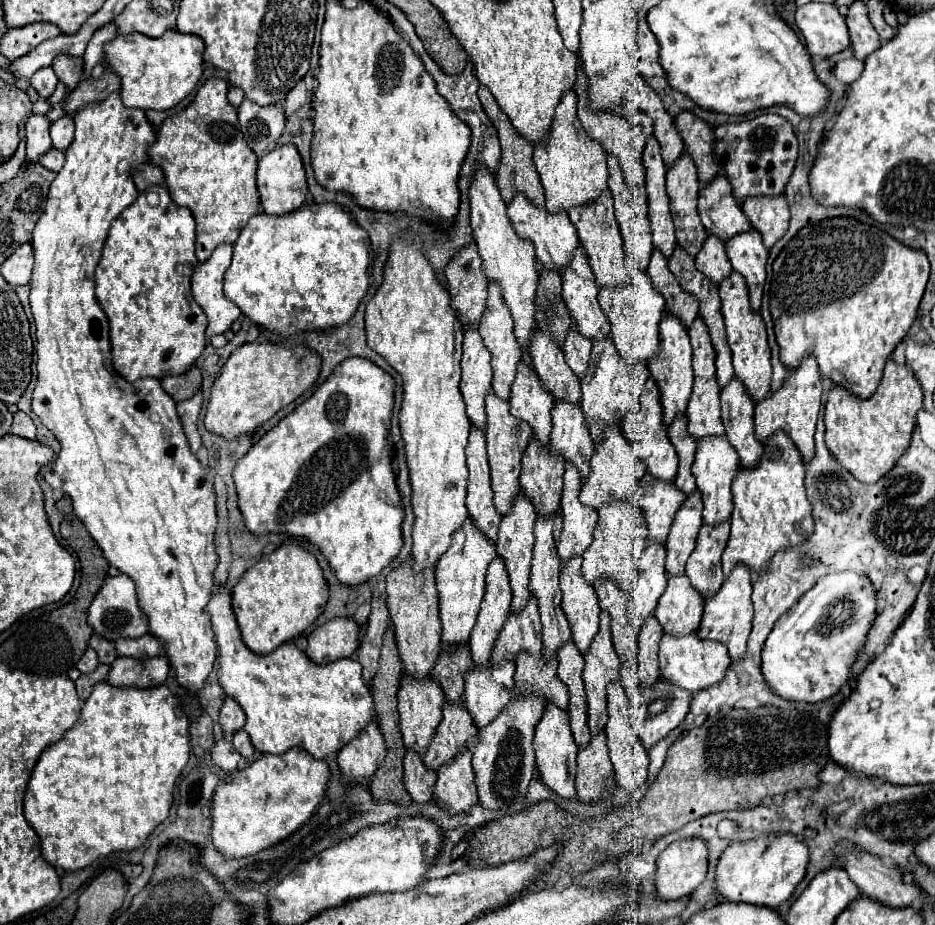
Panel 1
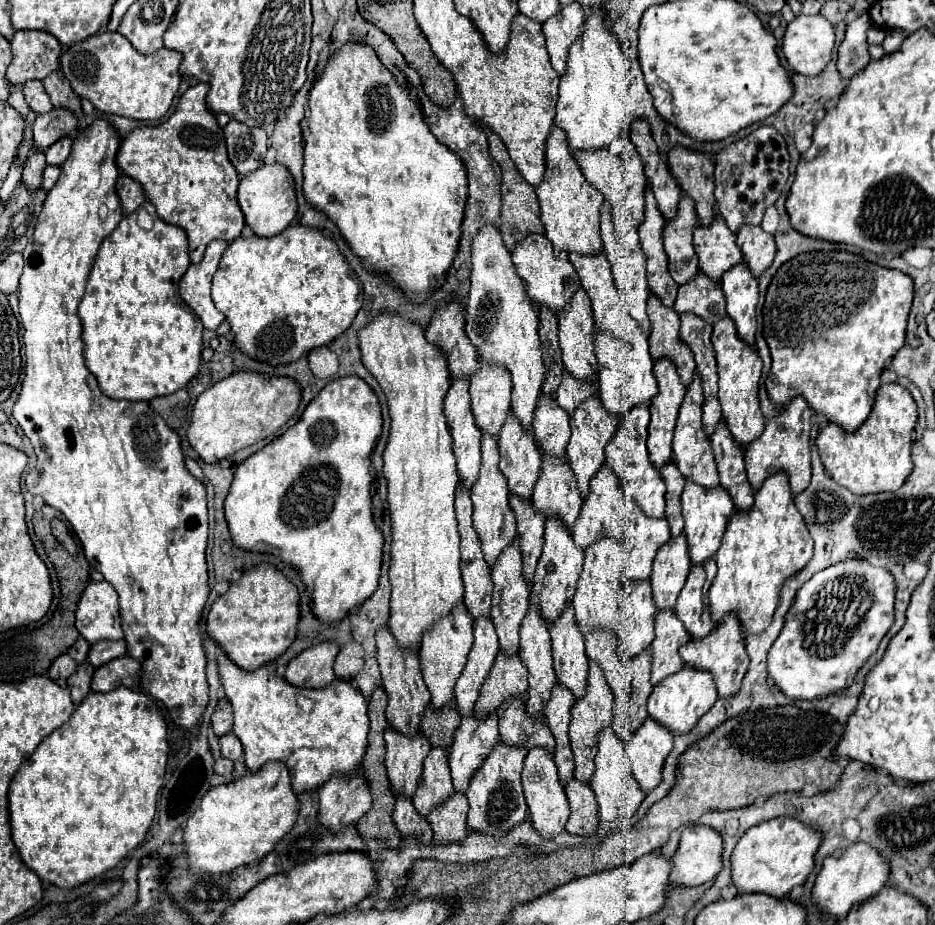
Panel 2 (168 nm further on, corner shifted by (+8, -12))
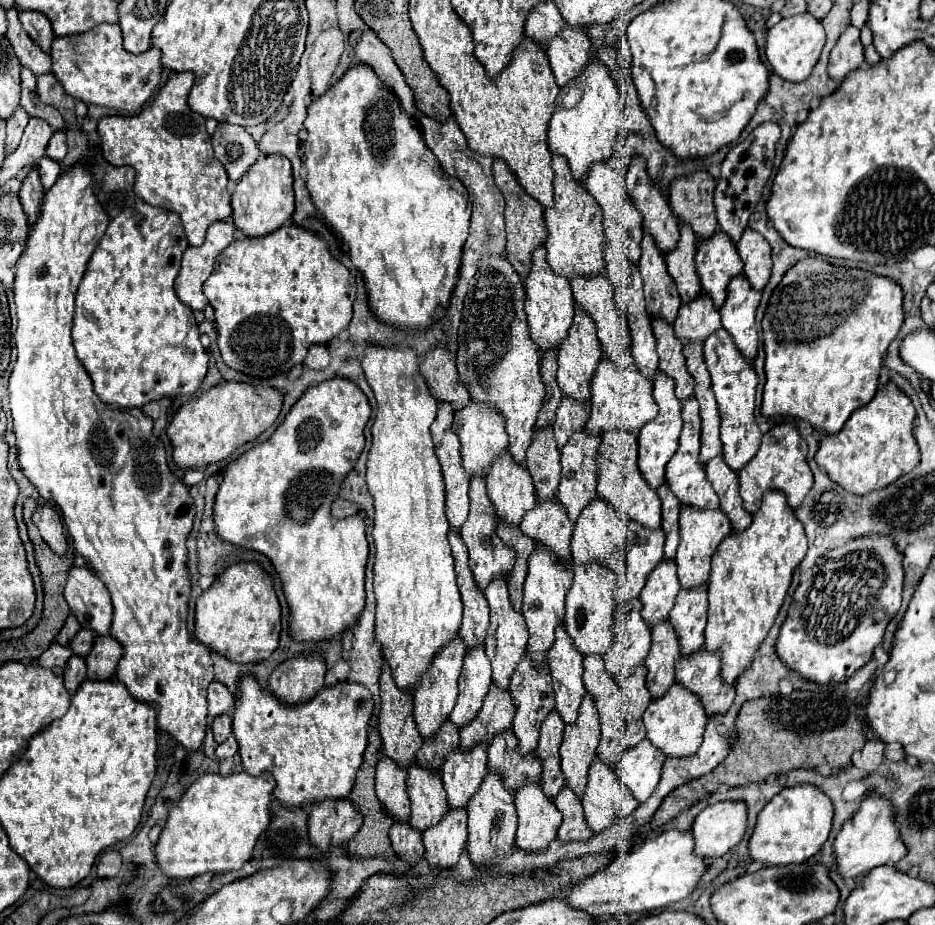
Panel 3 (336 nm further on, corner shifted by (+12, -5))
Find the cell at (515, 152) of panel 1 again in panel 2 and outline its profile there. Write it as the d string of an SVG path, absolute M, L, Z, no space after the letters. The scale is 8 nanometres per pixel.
M483 124L481 128L483 128L483 132L489 138L489 152L491 152L491 156L499 162L499 166L503 170L503 184L501 184L501 228L499 230L501 230L505 246L511 250L519 240L523 240L523 236L527 236L531 232L543 234L543 224L539 220L539 202L537 202L533 186L519 174L517 166L509 158L509 152L507 152L503 140L491 128L487 128L487 124Z

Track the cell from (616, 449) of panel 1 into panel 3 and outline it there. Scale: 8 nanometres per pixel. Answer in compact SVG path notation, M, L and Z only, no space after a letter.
M595 497L587 509L579 515L579 521L575 523L573 529L573 539L571 539L571 553L575 565L585 565L585 563L599 563L609 567L615 575L617 581L621 583L627 571L627 551L625 551L625 523L621 517L617 517L615 509L611 505L605 505L603 499Z

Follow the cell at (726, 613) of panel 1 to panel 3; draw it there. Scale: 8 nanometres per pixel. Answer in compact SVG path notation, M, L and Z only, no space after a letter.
M701 649L691 657L681 657L675 665L675 681L699 695L707 717L725 715L733 705L735 687L721 683L717 653L707 653Z

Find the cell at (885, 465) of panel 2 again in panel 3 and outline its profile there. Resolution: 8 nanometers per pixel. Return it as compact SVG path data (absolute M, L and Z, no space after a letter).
M889 381L877 389L873 401L849 417L837 435L827 435L821 439L815 461L827 471L831 481L839 483L853 495L867 495L883 489L915 469L919 463L919 447L913 437L913 419L913 403L895 383Z

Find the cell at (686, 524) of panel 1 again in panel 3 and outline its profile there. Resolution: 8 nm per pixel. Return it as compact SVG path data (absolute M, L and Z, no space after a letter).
M675 561L659 563L659 569L649 575L643 593L639 595L639 601L643 603L641 617L645 619L649 629L669 617L669 611L673 609L679 591L681 585L677 581Z

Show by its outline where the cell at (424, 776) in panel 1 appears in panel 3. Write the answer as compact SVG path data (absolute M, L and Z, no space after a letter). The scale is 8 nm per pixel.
M393 823L391 831L389 831L389 839L391 839L391 847L393 851L409 861L409 863L419 863L423 857L423 843L421 843L421 833L411 829L407 823Z

